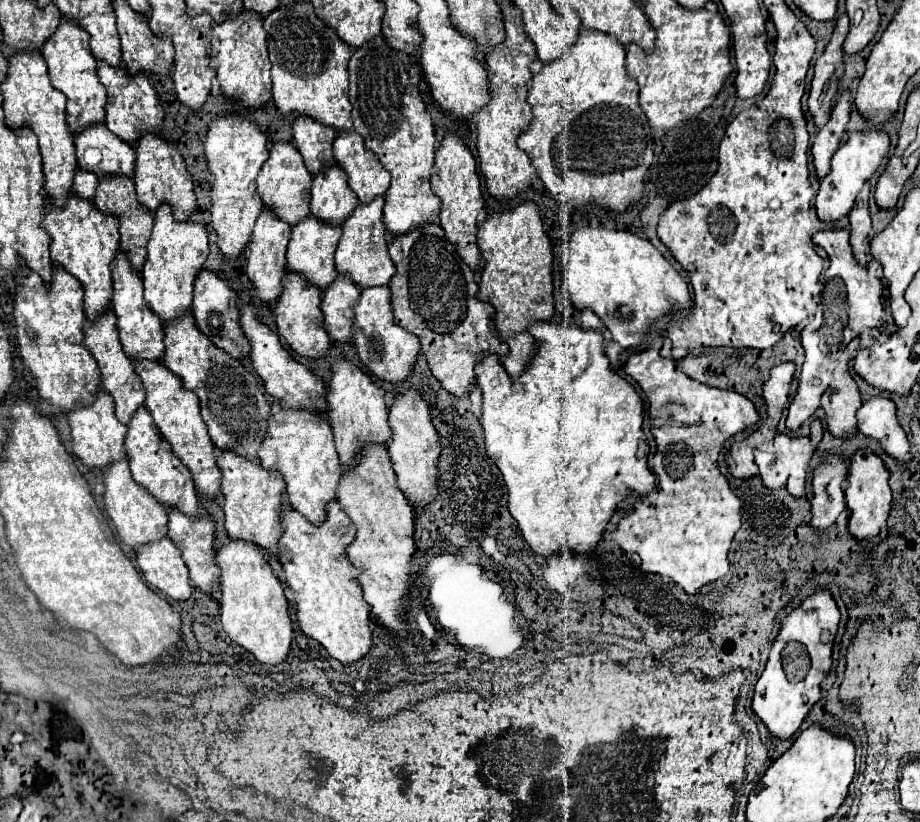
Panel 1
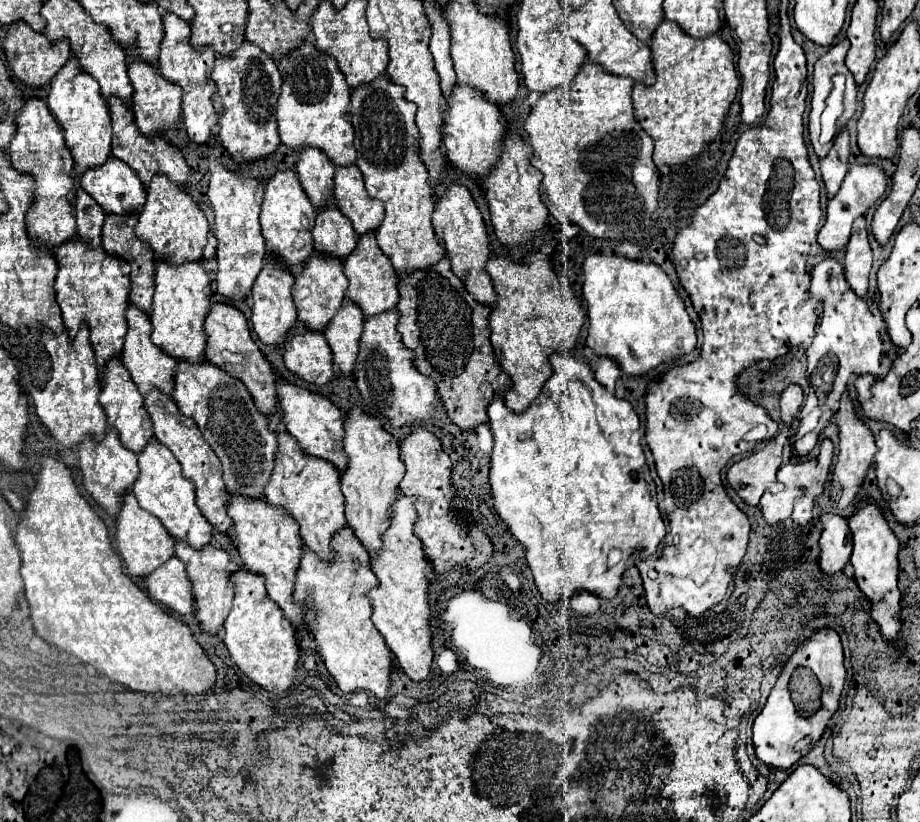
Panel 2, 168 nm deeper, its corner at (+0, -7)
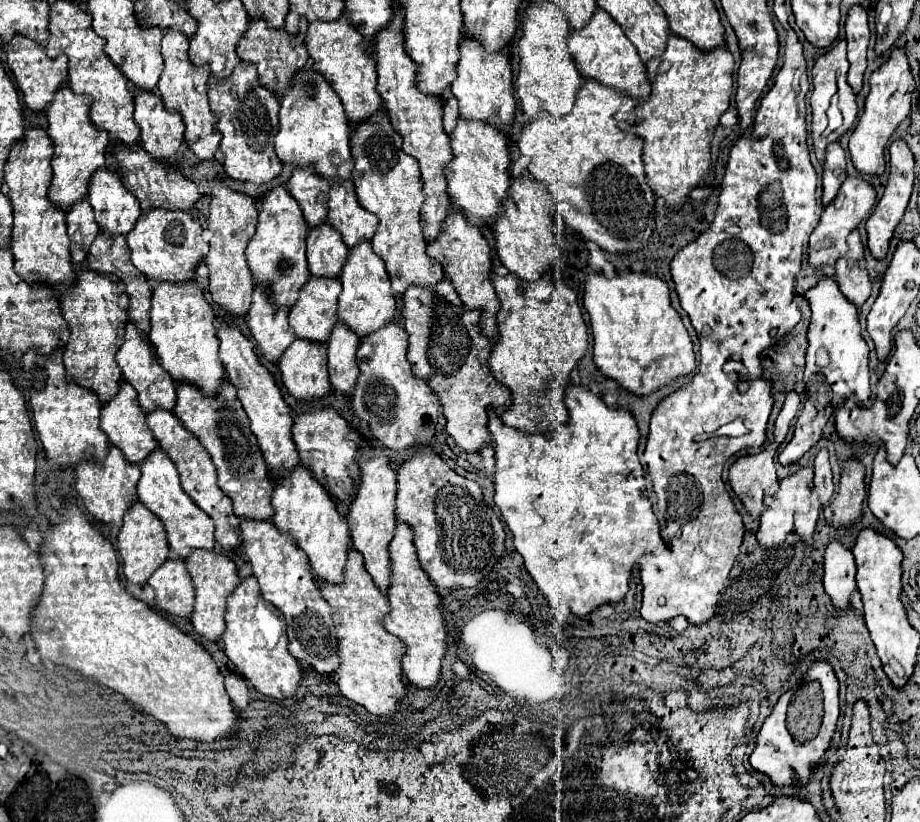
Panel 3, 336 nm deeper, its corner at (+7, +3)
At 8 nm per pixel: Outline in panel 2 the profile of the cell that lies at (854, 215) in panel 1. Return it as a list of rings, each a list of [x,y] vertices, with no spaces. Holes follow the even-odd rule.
[[[864,226],[860,230],[854,230],[842,264],[850,288],[854,290],[856,296],[864,298],[868,292],[868,274],[872,268],[872,250]]]

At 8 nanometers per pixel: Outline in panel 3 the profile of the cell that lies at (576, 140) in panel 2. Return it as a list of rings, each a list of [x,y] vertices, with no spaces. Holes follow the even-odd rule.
[[[585,78],[579,88],[571,114],[557,118],[547,114],[525,124],[519,136],[519,150],[527,156],[533,178],[547,184],[549,196],[555,202],[555,212],[585,240],[595,242],[607,252],[635,252],[651,238],[655,228],[655,192],[647,186],[643,162],[643,138],[633,130],[635,100],[619,88],[603,86]]]

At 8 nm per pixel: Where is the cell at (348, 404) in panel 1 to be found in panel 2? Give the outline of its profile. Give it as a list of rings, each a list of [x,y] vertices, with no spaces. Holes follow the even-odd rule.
[[[360,408],[350,410],[344,428],[346,428],[344,452],[348,456],[348,468],[342,476],[342,494],[346,498],[346,522],[352,528],[354,536],[364,544],[364,548],[370,554],[376,554],[382,550],[382,534],[390,526],[390,520],[392,520],[390,508],[398,500],[398,484],[404,476],[404,462],[400,458],[400,446],[398,446],[398,440],[392,434],[388,434],[376,418],[370,418]]]

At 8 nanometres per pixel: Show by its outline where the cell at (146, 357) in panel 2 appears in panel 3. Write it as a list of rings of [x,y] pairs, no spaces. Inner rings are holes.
[[[133,322],[125,324],[123,346],[117,352],[115,362],[119,364],[125,380],[137,390],[139,406],[143,408],[143,412],[149,412],[149,410],[155,410],[155,408],[173,410],[173,406],[175,406],[175,382],[173,382],[171,374],[167,374],[167,370],[163,370],[163,366],[157,362],[147,334],[139,332],[139,328]]]

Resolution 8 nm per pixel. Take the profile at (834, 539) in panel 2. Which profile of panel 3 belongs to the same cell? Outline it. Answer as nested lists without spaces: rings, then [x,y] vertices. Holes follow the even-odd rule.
[[[831,538],[825,548],[823,566],[823,586],[833,598],[833,604],[845,610],[851,604],[851,594],[855,590],[855,560],[851,550],[837,538]]]

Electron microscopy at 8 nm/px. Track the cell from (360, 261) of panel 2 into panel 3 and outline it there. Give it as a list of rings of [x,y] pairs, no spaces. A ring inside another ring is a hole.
[[[361,240],[357,246],[349,250],[347,262],[339,278],[343,282],[343,292],[339,296],[337,318],[345,322],[357,336],[367,336],[391,320],[395,312],[395,298],[393,298],[391,282],[385,272],[385,262],[371,250],[369,240]]]

